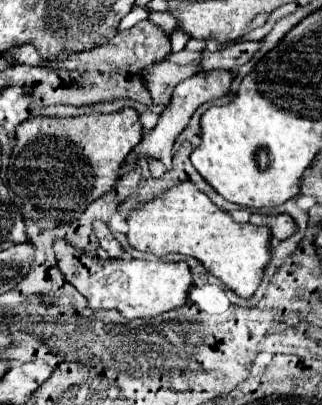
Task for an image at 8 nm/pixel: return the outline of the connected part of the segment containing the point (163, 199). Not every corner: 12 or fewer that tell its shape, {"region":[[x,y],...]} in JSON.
{"region":[[194,183],[128,215],[128,243],[198,259],[240,297],[260,285],[266,225],[236,223]]}

